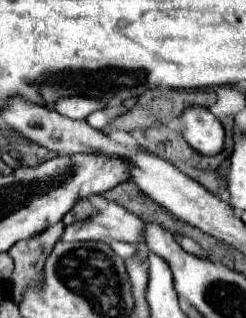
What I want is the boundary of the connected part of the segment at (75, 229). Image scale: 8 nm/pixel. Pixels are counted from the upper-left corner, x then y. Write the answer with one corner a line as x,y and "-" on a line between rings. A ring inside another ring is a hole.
111,201
107,209
99,211
95,217
65,227
63,237
59,241
101,241
105,237
111,237
115,241
135,245
143,241
143,229
143,219

